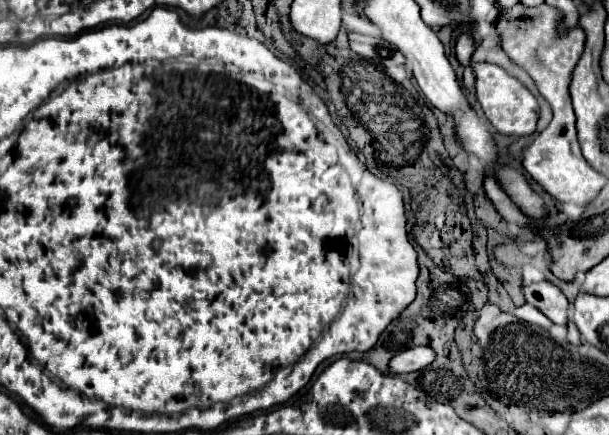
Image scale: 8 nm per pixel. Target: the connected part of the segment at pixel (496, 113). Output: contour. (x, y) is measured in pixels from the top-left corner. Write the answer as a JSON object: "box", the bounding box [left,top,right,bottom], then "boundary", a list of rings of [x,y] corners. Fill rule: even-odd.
{"box":[475,62,539,136],"boundary":[[[483,62],[475,64],[475,74],[477,74],[477,100],[487,116],[487,120],[497,128],[497,132],[507,134],[507,136],[529,136],[537,128],[539,120],[539,104],[537,98],[511,74],[507,74],[501,66]]]}

